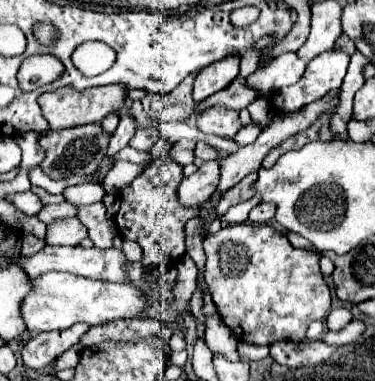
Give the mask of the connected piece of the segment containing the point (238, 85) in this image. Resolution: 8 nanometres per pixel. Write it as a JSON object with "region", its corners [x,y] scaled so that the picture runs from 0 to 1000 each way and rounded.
{"region":[[[629,202],[629,213],[619,213],[619,223],[608,234],[592,234],[587,244],[571,244],[544,270],[517,281],[517,297],[512,297],[512,307],[496,323],[517,323],[523,297],[533,297],[533,286],[549,286],[549,276],[597,276],[608,286],[640,291],[645,281],[661,281],[683,255],[688,255],[688,239],[661,228],[651,202]]]}

